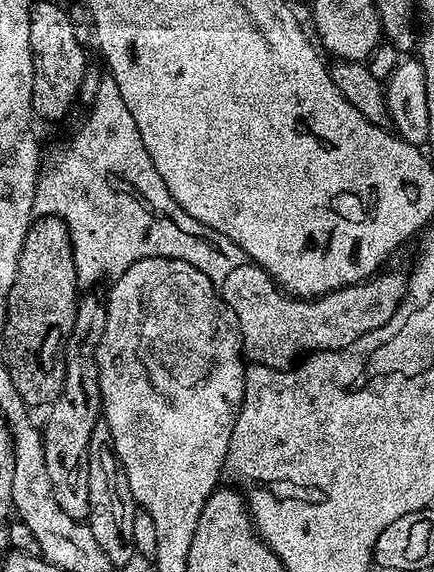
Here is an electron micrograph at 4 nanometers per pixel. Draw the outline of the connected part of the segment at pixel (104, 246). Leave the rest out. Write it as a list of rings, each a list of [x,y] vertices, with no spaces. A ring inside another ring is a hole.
[[[118,92],[98,93],[88,113],[91,113],[88,122],[73,137],[70,146],[55,155],[54,166],[39,176],[34,187],[34,217],[58,217],[68,227],[79,286],[94,285],[105,277],[117,279],[132,263],[149,257],[187,261],[215,283],[222,282],[231,270],[243,263],[242,249],[236,247],[232,239],[220,235],[220,231],[212,231],[212,227],[204,227],[204,223],[192,219],[192,215],[172,199],[168,187],[164,187],[164,179],[160,179],[160,171],[152,167],[136,119]]]

